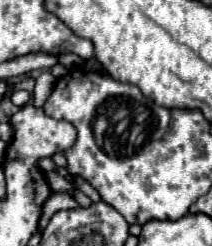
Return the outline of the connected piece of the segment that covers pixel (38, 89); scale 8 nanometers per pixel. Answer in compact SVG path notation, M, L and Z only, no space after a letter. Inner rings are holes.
M43 71L37 81L35 81L35 91L33 91L33 105L43 105L47 97L51 95L55 85L55 77L49 71Z

